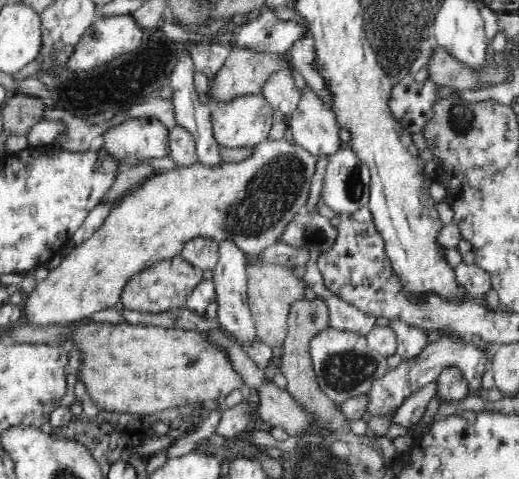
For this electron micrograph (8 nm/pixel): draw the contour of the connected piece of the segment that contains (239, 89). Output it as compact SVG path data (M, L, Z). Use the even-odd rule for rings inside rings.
M234 48L226 57L222 67L214 73L214 77L209 80L209 90L208 95L218 103L228 102L238 96L243 96L246 94L260 95L268 76L275 72L276 70L281 70L284 68L292 68L292 74L294 74L294 82L298 86L298 90L302 93L303 89L306 87L306 81L296 69L293 69L291 62L289 61L288 54L278 54L278 53L260 53L258 51L252 51L251 49L236 49Z

